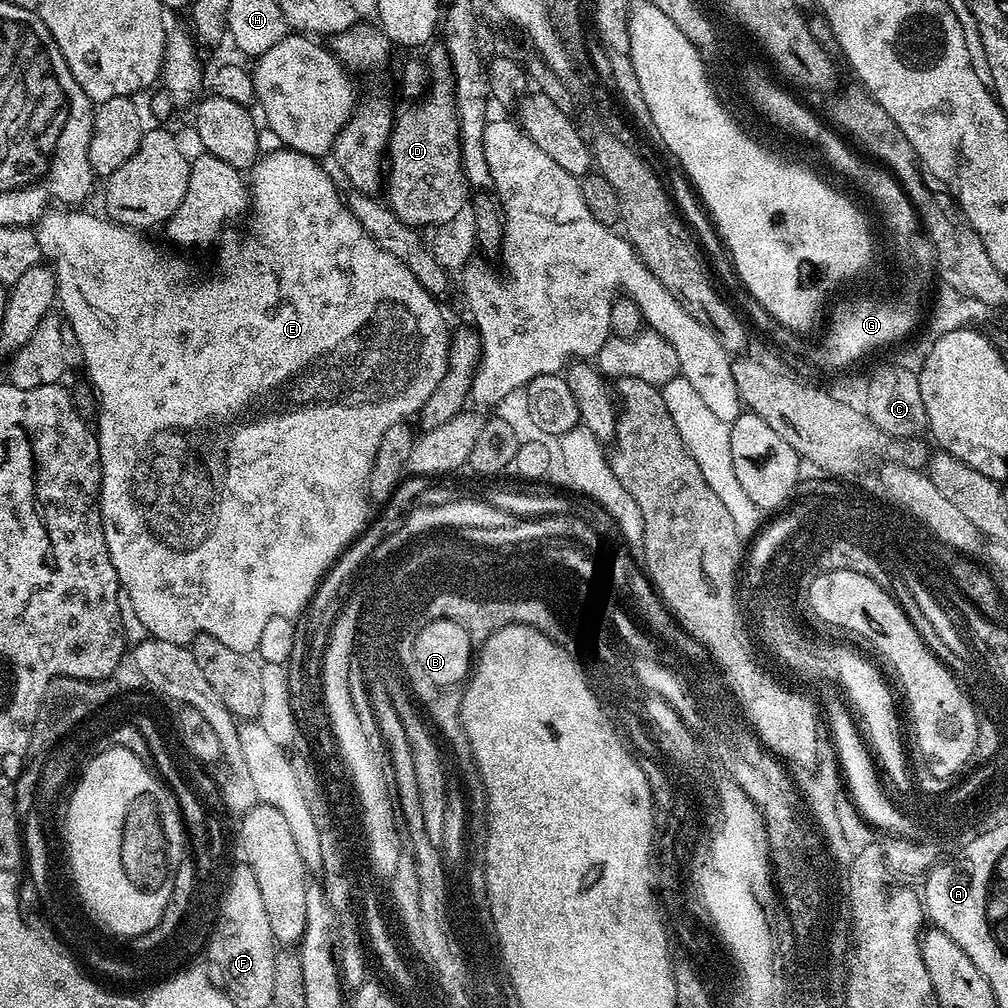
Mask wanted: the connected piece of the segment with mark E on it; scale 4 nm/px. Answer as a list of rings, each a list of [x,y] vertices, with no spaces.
[[[281,150],[281,151],[278,151],[278,152],[270,152],[270,153],[267,153],[267,154],[264,154],[264,155],[261,155],[261,156],[260,156],[260,157],[259,157],[259,159],[257,159],[257,161],[256,161],[256,163],[255,163],[255,165],[254,165],[254,167],[253,167],[253,168],[252,168],[252,169],[251,169],[251,172],[250,172],[250,175],[252,175],[252,180],[251,180],[251,176],[250,176],[250,196],[251,196],[251,199],[252,199],[252,200],[253,200],[253,201],[254,201],[254,212],[255,212],[255,208],[256,208],[256,217],[254,217],[254,218],[253,218],[253,220],[252,220],[252,229],[250,229],[250,230],[249,230],[249,232],[248,232],[248,233],[246,233],[246,234],[245,234],[245,236],[244,236],[244,237],[242,237],[242,238],[241,238],[241,240],[228,240],[228,241],[226,241],[226,240],[227,240],[227,239],[225,239],[225,240],[224,240],[224,241],[223,241],[223,243],[221,243],[221,244],[220,244],[220,245],[219,245],[219,248],[220,248],[220,247],[221,247],[221,248],[220,248],[220,269],[218,269],[218,270],[217,270],[217,272],[216,272],[216,276],[208,276],[208,277],[206,277],[206,278],[205,278],[205,280],[191,280],[191,278],[190,278],[190,277],[188,277],[188,264],[187,264],[187,262],[186,262],[186,261],[184,261],[184,260],[183,260],[183,258],[182,258],[182,257],[180,257],[180,256],[171,256],[171,254],[170,254],[170,253],[168,253],[168,252],[163,252],[163,250],[162,250],[162,249],[160,249],[160,248],[155,248],[155,246],[154,246],[154,245],[152,245],[152,244],[151,244],[151,242],[150,242],[150,241],[148,241],[148,240],[147,240],[147,238],[146,238],[146,237],[144,237],[144,236],[147,236],[147,235],[144,235],[144,234],[141,234],[141,233],[140,233],[140,232],[139,232],[139,231],[135,231],[135,233],[134,233],[134,235],[132,235],[132,276],[100,276],[100,284],[56,284],[56,298],[57,298],[57,301],[58,301],[58,308],[61,308],[61,310],[60,310],[60,309],[59,309],[59,311],[60,311],[60,312],[61,312],[61,313],[62,313],[62,316],[63,316],[63,319],[64,319],[64,320],[65,320],[65,321],[66,321],[66,323],[68,323],[68,325],[69,325],[69,326],[70,326],[70,327],[71,327],[71,328],[72,328],[72,329],[73,329],[73,330],[74,330],[74,338],[75,338],[75,339],[76,339],[76,347],[77,347],[77,349],[78,349],[78,352],[79,352],[79,355],[81,355],[81,354],[82,354],[82,355],[84,355],[84,364],[85,364],[85,366],[86,366],[86,367],[88,367],[88,376],[89,376],[89,378],[90,378],[90,379],[92,379],[92,384],[93,384],[93,386],[94,386],[94,387],[96,387],[96,396],[97,396],[97,398],[98,398],[98,399],[100,399],[100,428],[99,428],[99,424],[98,424],[98,431],[97,431],[97,432],[96,432],[96,441],[98,441],[98,442],[99,442],[99,443],[100,443],[100,521],[101,521],[101,522],[102,522],[102,526],[103,526],[103,527],[104,527],[104,537],[105,537],[105,538],[106,538],[106,546],[107,546],[107,547],[108,547],[108,553],[109,553],[109,554],[110,554],[110,562],[114,562],[114,570],[115,570],[115,571],[116,571],[116,573],[117,573],[117,574],[118,574],[118,578],[119,578],[119,579],[120,579],[120,587],[121,587],[121,589],[123,589],[123,591],[126,591],[126,592],[128,592],[128,593],[129,593],[129,594],[130,594],[130,602],[131,602],[131,603],[132,603],[132,604],[133,604],[133,606],[134,606],[134,614],[138,614],[138,622],[142,622],[142,626],[143,626],[143,627],[144,627],[144,631],[145,631],[145,633],[147,633],[147,635],[148,635],[148,636],[149,636],[149,637],[151,637],[151,639],[153,639],[153,640],[161,640],[161,641],[162,641],[162,642],[174,642],[174,643],[175,643],[175,644],[182,644],[182,645],[185,645],[185,646],[188,646],[188,645],[191,645],[191,642],[192,642],[192,639],[194,639],[194,638],[195,638],[195,637],[196,637],[196,636],[201,636],[201,635],[202,635],[202,633],[204,633],[204,632],[205,632],[205,633],[206,633],[206,634],[210,634],[210,635],[211,635],[211,636],[213,636],[213,637],[214,637],[214,638],[218,638],[218,642],[223,642],[223,643],[224,643],[224,644],[225,644],[225,645],[226,645],[226,646],[230,646],[230,650],[238,650],[238,651],[239,651],[239,652],[247,652],[247,653],[249,653],[249,654],[252,654],[252,653],[255,653],[255,652],[256,652],[256,651],[257,651],[257,649],[259,649],[259,646],[260,646],[260,639],[261,639],[261,638],[262,638],[262,630],[266,630],[266,622],[270,622],[270,618],[286,618],[286,619],[287,619],[287,620],[292,620],[292,619],[293,619],[293,618],[296,618],[296,615],[298,615],[298,614],[299,614],[299,612],[300,612],[300,611],[301,611],[301,612],[300,612],[300,614],[301,614],[301,613],[303,613],[303,612],[304,612],[304,611],[305,611],[305,609],[307,609],[307,608],[308,608],[308,607],[309,607],[309,604],[310,604],[310,603],[311,603],[311,601],[312,601],[312,598],[313,598],[313,596],[314,596],[314,595],[315,595],[315,593],[316,593],[316,589],[317,589],[317,585],[318,585],[318,584],[320,584],[320,582],[321,582],[321,581],[322,581],[322,580],[323,580],[323,579],[324,579],[324,577],[325,577],[325,575],[326,575],[326,573],[327,573],[327,572],[328,572],[328,571],[329,571],[329,569],[330,569],[330,568],[332,568],[332,566],[333,566],[333,565],[334,565],[334,564],[335,564],[335,562],[336,562],[336,561],[337,561],[337,560],[338,560],[338,559],[340,559],[340,557],[341,557],[341,556],[342,556],[342,555],[343,555],[343,554],[344,554],[344,553],[345,553],[345,551],[346,551],[346,549],[347,549],[347,548],[348,548],[348,547],[349,547],[349,545],[351,545],[351,544],[352,544],[352,543],[353,543],[353,541],[355,541],[355,540],[356,540],[356,539],[357,539],[357,537],[359,537],[359,536],[360,536],[360,535],[361,535],[361,533],[363,533],[363,532],[364,532],[364,531],[365,531],[365,528],[366,528],[366,525],[367,525],[367,524],[368,524],[368,523],[369,523],[369,520],[370,520],[370,517],[369,517],[369,518],[368,518],[368,506],[369,506],[369,507],[370,507],[370,499],[369,499],[369,496],[368,496],[368,479],[369,479],[369,478],[370,478],[370,472],[371,472],[371,464],[372,464],[372,463],[373,463],[373,462],[374,462],[374,456],[375,456],[375,451],[376,451],[376,450],[378,450],[378,446],[379,446],[379,443],[380,443],[380,442],[381,442],[381,441],[382,441],[382,434],[385,434],[385,432],[386,432],[386,430],[389,430],[389,429],[390,429],[390,426],[394,426],[394,424],[395,424],[395,423],[398,423],[398,422],[400,422],[400,421],[407,421],[407,420],[408,420],[408,419],[409,419],[409,418],[410,418],[410,417],[408,417],[408,416],[412,416],[412,417],[415,417],[415,416],[416,416],[416,415],[417,415],[417,413],[419,413],[419,411],[420,411],[420,408],[421,408],[421,406],[423,406],[423,405],[424,405],[424,403],[425,403],[425,402],[426,402],[426,398],[430,398],[430,394],[434,394],[434,390],[435,390],[435,388],[436,388],[436,387],[438,387],[438,382],[442,382],[442,374],[446,374],[446,370],[447,370],[447,369],[448,369],[448,342],[449,342],[449,339],[450,339],[450,327],[449,327],[449,328],[448,328],[448,324],[447,324],[447,322],[446,322],[446,321],[444,321],[444,316],[443,316],[443,314],[442,314],[442,313],[440,313],[440,308],[439,308],[439,306],[438,306],[438,305],[436,305],[436,304],[439,304],[439,303],[438,303],[438,300],[437,300],[437,297],[435,297],[435,296],[431,296],[431,295],[430,295],[430,294],[429,294],[429,292],[428,292],[428,291],[427,291],[427,290],[425,290],[425,289],[424,289],[424,288],[423,288],[423,287],[422,287],[422,286],[421,286],[421,284],[420,284],[420,283],[419,283],[419,282],[418,282],[418,278],[414,278],[414,274],[410,274],[410,270],[409,270],[409,269],[408,269],[408,267],[407,267],[407,266],[406,266],[406,265],[405,265],[405,264],[403,264],[403,263],[402,263],[402,262],[398,262],[398,258],[394,258],[394,254],[390,254],[390,253],[389,253],[389,252],[387,252],[387,251],[386,251],[386,250],[382,250],[382,249],[381,249],[381,248],[380,248],[380,247],[379,247],[379,246],[378,246],[378,242],[374,242],[374,238],[370,238],[370,234],[366,234],[366,230],[362,230],[362,222],[358,222],[358,218],[354,218],[354,214],[353,214],[353,213],[352,213],[352,212],[351,212],[351,211],[350,211],[350,210],[349,210],[349,209],[348,209],[348,206],[347,206],[347,203],[346,203],[346,200],[345,200],[345,197],[344,197],[344,196],[343,196],[343,195],[342,195],[342,196],[341,196],[341,197],[340,197],[340,192],[339,192],[339,190],[338,190],[338,189],[336,189],[336,184],[335,184],[335,182],[334,182],[334,181],[332,181],[332,180],[331,180],[331,178],[330,178],[330,177],[328,177],[328,172],[327,172],[327,170],[326,170],[326,169],[324,169],[324,168],[323,168],[323,166],[322,166],[322,165],[320,165],[320,164],[323,164],[323,163],[321,163],[321,161],[320,161],[320,160],[319,160],[319,159],[317,159],[317,157],[315,157],[315,156],[307,156],[307,155],[306,155],[306,154],[302,154],[302,153],[301,153],[301,152],[293,152],[293,151],[291,151],[291,150]]]

